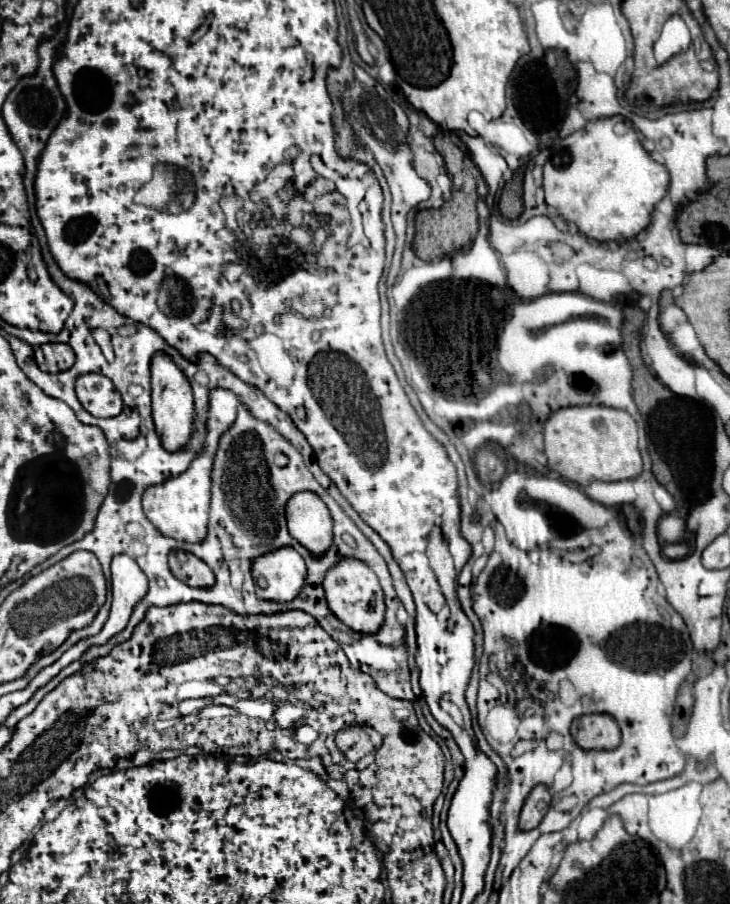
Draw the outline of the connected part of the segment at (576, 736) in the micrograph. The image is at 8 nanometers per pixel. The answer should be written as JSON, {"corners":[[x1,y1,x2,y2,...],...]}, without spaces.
{"corners":[[606,713,582,715,572,721,570,735,574,743,584,751,616,749,620,745,620,729]]}

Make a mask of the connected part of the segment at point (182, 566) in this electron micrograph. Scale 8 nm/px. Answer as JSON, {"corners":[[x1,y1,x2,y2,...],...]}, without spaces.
{"corners":[[186,553,182,561,180,557,174,557,170,565,172,565,172,575,190,587,210,587,214,583,212,569,192,553]]}

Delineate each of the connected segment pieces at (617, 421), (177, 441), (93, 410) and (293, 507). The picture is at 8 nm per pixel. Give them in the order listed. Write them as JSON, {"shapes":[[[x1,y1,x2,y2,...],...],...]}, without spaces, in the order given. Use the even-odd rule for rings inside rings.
{"shapes":[[[604,405,562,407,548,417,542,433,548,467,582,487,590,485,592,481,634,479,642,471,638,427,634,419,622,409]],[[158,351,152,357,152,417,156,423,158,435,162,439,162,445,166,449,174,451,188,443,192,435,192,423,194,423,192,387,184,371,164,351]],[[80,375,76,379,76,395,82,407,94,417,116,417,122,411,122,397,104,375]],[[294,493,286,503,286,521,290,535,314,555,332,545,332,517,316,493]]]}

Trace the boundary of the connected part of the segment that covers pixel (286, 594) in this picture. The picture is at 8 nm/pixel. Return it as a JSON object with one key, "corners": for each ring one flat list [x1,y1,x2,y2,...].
{"corners":[[280,547,252,559,252,577,260,599,292,601,306,579,306,565,294,547]]}

